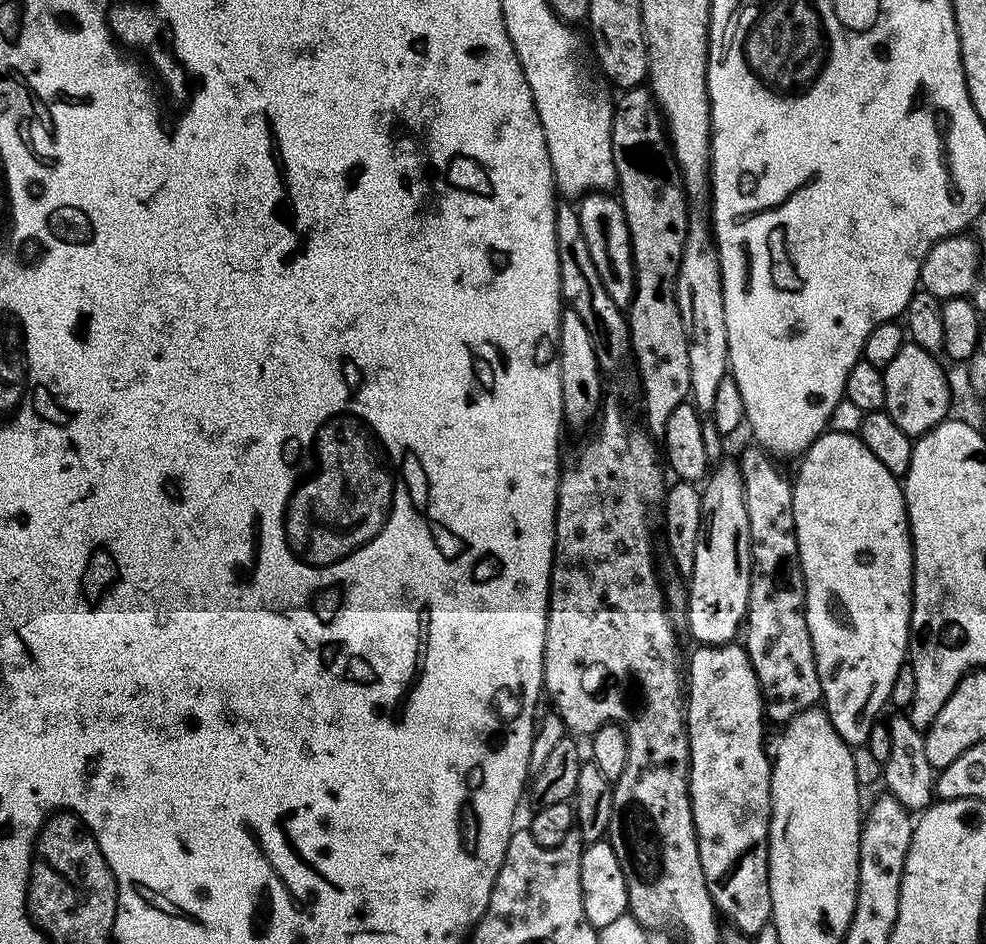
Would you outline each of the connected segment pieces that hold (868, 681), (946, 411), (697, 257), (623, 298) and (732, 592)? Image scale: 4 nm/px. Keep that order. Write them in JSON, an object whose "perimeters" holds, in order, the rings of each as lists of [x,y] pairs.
{"perimeters":[[[[825,430],[816,441],[803,453],[799,461],[800,469],[794,472],[792,486],[792,505],[794,506],[794,526],[798,538],[798,554],[802,562],[804,575],[804,613],[806,626],[810,626],[810,642],[814,646],[814,658],[818,666],[820,679],[820,695],[822,707],[834,722],[834,728],[849,746],[867,745],[870,730],[881,719],[880,711],[892,699],[894,678],[898,678],[898,670],[906,662],[908,654],[908,631],[912,621],[912,533],[908,530],[908,507],[904,505],[904,489],[901,481],[866,446],[860,441],[859,435],[838,434]]],[[[906,342],[898,355],[882,371],[886,382],[886,402],[883,411],[894,418],[895,424],[913,438],[925,436],[934,426],[949,419],[952,395],[948,389],[948,373],[935,355],[922,346]]],[[[707,215],[691,217],[688,225],[688,233],[684,239],[684,257],[680,260],[680,269],[676,275],[676,301],[680,307],[680,317],[684,319],[684,329],[688,335],[688,387],[690,389],[691,403],[696,405],[697,412],[701,414],[711,413],[714,406],[715,391],[718,390],[718,382],[722,382],[722,378],[729,375],[728,366],[728,339],[726,338],[726,310],[724,309],[724,287],[722,286],[722,278],[720,277],[720,257],[716,250],[716,242],[714,239],[713,229],[710,227],[710,220]]],[[[607,191],[589,192],[578,200],[576,213],[578,222],[582,222],[582,235],[586,237],[586,246],[590,250],[590,259],[598,269],[598,278],[602,278],[602,286],[606,286],[606,294],[614,298],[614,302],[622,310],[632,302],[636,289],[636,271],[632,262],[632,243],[630,230],[626,226],[624,208],[615,195]]],[[[735,459],[724,460],[709,471],[702,484],[702,522],[698,534],[698,546],[694,550],[694,570],[688,586],[687,635],[696,639],[697,645],[731,644],[741,635],[742,625],[748,615],[748,595],[752,577],[752,555],[750,554],[750,518],[746,518],[744,479],[739,463]]]]}

